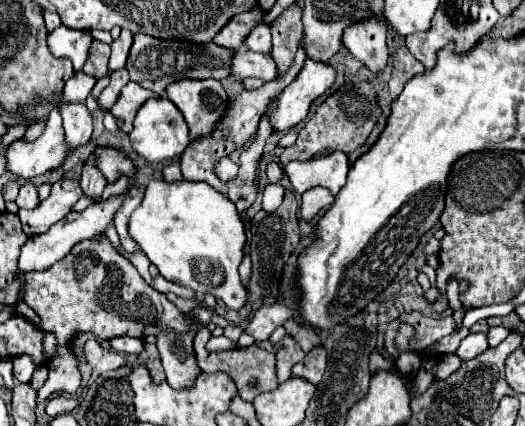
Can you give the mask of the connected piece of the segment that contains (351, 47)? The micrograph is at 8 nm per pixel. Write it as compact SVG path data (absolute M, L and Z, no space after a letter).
M364 19L344 31L346 49L374 75L380 75L390 59L386 45L388 31L380 19Z

